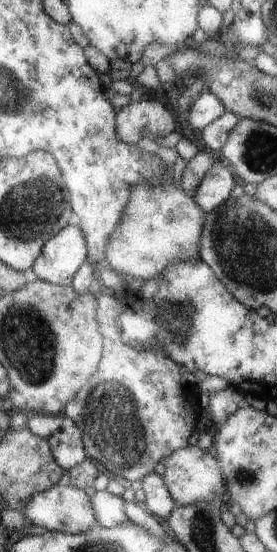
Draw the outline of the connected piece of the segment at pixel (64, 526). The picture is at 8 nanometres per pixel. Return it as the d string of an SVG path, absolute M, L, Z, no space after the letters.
M58 482L30 498L26 506L22 508L22 514L32 522L33 525L45 528L48 531L62 532L64 534L82 534L88 532L88 528L96 526L94 520L94 508L90 496L83 489L76 489L66 483Z

